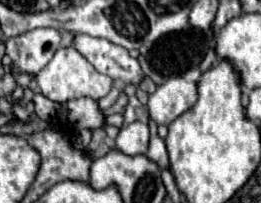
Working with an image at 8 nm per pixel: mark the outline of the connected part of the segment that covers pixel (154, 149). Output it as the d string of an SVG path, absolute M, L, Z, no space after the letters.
M150 120L150 146L148 146L148 156L150 156L150 160L154 160L158 166L160 166L160 170L168 170L170 168L170 162L168 162L168 152L166 152L166 144L164 144L164 140L156 134L156 124Z

